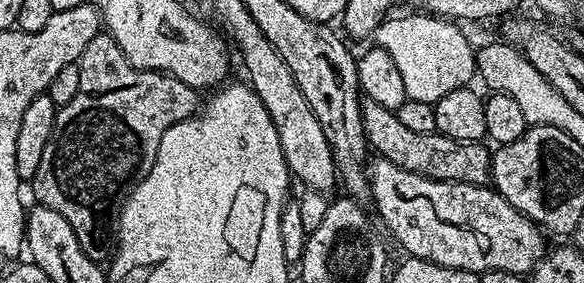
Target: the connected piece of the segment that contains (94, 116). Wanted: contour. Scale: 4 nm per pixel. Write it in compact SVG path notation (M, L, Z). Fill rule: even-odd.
M100 33L93 37L93 41L89 41L89 45L85 45L85 53L81 53L78 64L81 89L77 89L77 97L73 97L73 101L55 112L53 133L49 137L49 145L45 145L41 165L37 165L33 186L39 198L36 200L42 206L61 213L61 217L73 225L85 257L92 264L103 265L109 259L108 248L107 251L103 248L106 243L108 246L109 235L103 230L118 220L119 210L123 208L123 199L120 197L128 194L128 184L151 170L161 145L161 137L165 137L173 125L190 119L200 110L201 95L198 90L173 75L135 68L126 59L114 37L108 33Z

